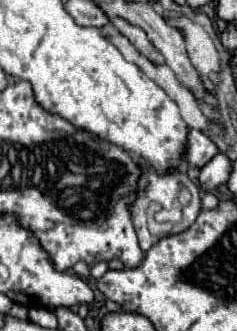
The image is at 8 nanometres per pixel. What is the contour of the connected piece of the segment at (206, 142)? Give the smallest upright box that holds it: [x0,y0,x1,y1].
[186,130,218,168]

